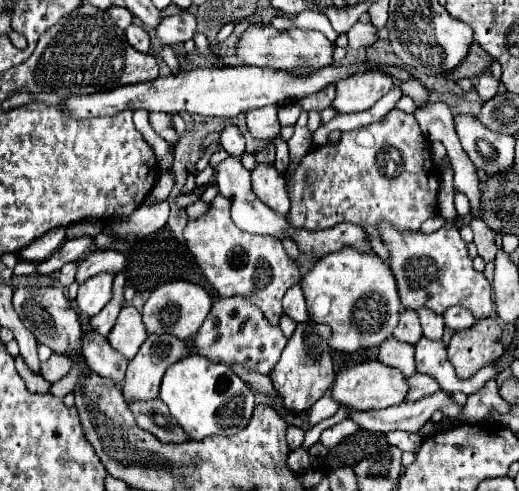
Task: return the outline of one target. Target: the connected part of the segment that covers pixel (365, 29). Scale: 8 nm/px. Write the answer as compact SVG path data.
M355 22L349 32L349 48L365 48L371 46L377 40L377 30L373 24L363 24L363 22Z

